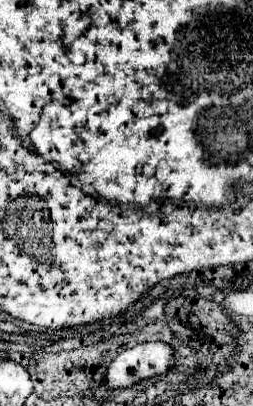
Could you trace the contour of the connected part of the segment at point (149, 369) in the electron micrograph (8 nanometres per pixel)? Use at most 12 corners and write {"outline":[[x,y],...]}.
{"outline":[[143,343],[123,351],[107,369],[107,387],[165,375],[173,349]]}

